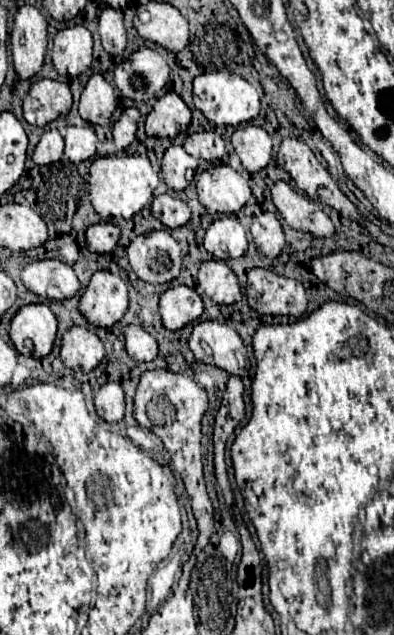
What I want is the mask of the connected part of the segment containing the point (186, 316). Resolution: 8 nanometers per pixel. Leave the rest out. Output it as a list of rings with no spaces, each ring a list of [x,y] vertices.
[[[179,285],[167,289],[161,295],[159,315],[163,319],[165,329],[169,331],[179,331],[185,325],[191,325],[195,319],[201,317],[201,313],[203,313],[203,301],[195,289]]]

